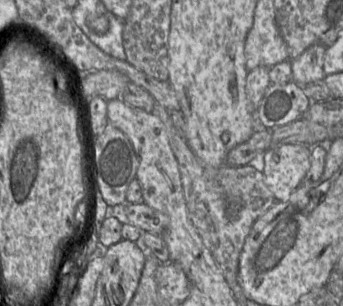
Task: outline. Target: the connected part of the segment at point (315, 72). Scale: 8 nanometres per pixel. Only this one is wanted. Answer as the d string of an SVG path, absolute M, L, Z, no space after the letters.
M314 44L292 59L292 80L301 86L323 81L326 77L323 69L326 48L321 44Z

